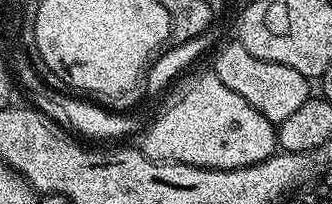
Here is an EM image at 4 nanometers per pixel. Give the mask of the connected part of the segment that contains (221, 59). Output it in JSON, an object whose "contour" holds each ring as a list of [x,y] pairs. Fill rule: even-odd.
{"contour":[[[238,42],[228,44],[216,56],[216,68],[214,75],[219,78],[234,94],[239,94],[241,98],[246,98],[258,114],[275,125],[281,124],[290,114],[295,114],[310,98],[308,92],[309,77],[298,74],[298,70],[290,70],[290,66],[282,66],[278,62],[266,62],[262,58],[254,58],[250,50],[246,50]]]}

